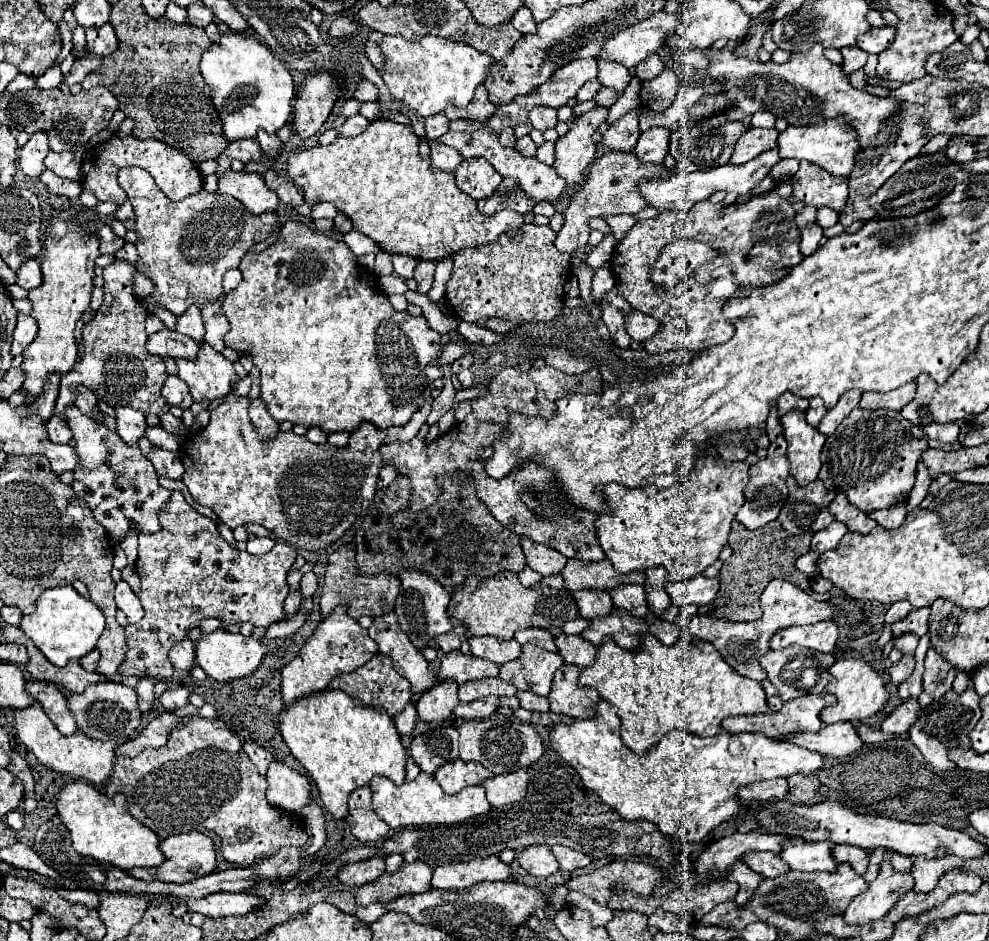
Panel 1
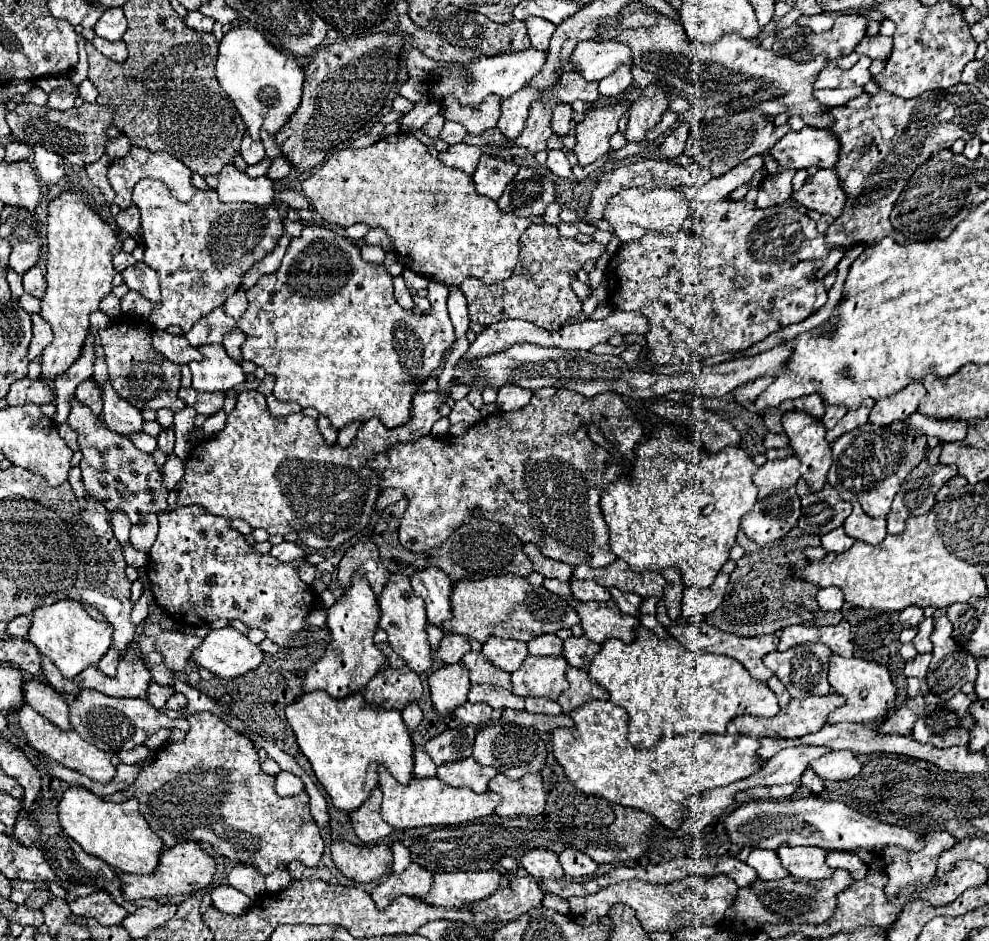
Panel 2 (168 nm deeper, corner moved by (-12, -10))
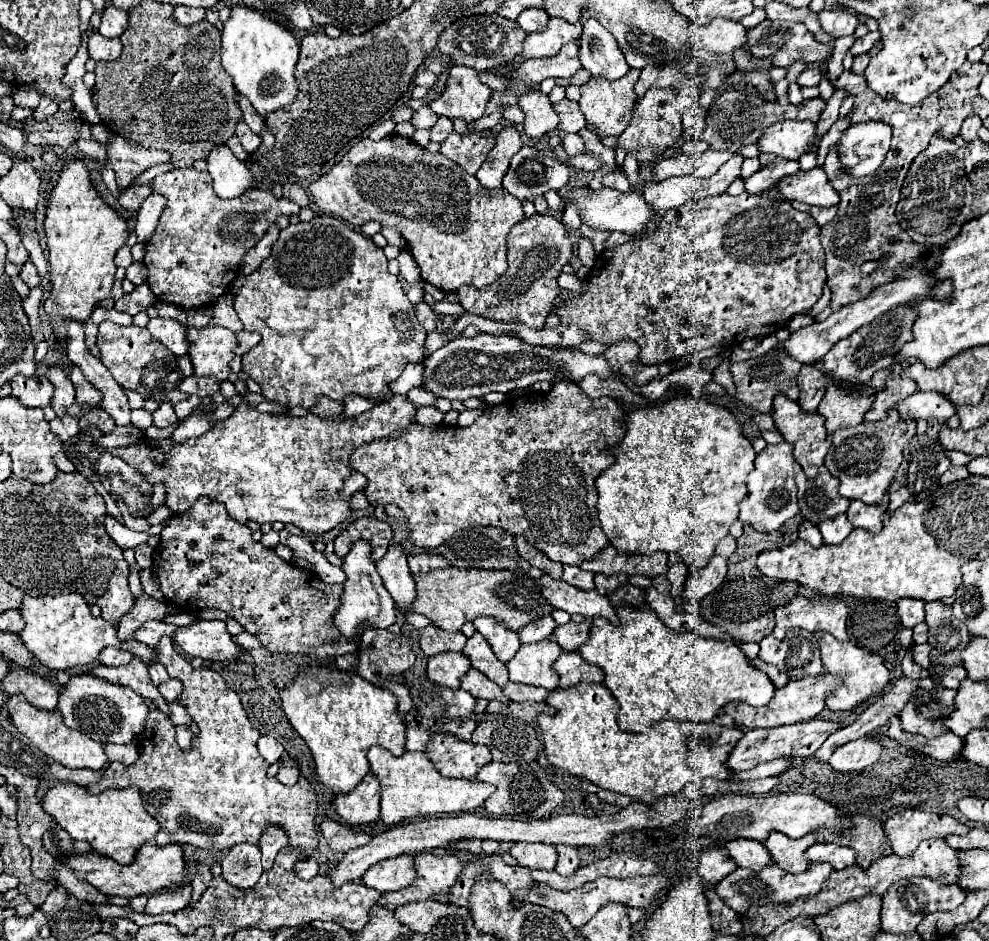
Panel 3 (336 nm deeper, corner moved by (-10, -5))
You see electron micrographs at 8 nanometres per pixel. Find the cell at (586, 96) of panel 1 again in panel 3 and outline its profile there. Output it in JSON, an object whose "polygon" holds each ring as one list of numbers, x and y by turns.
{"polygon":[[596,18,584,22,584,32,580,36,580,62,592,76,604,76,608,80,620,78,630,70,616,38]]}

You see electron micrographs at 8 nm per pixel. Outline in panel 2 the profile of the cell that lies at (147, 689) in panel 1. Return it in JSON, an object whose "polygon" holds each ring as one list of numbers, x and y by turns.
{"polygon":[[150,683,146,699,148,699,148,701,150,701,158,711,162,711,164,705,166,705,166,699,172,697,172,695,174,695,174,689,172,689,172,687,160,687,160,685]]}

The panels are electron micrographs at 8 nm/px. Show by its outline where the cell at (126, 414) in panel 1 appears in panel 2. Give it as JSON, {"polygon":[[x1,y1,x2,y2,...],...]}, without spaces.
{"polygon":[[110,383,104,385,102,401,104,401,102,421,104,421,104,425,108,429,112,429,112,431,116,431,120,435,142,433,142,423,144,423,142,413,138,409,134,409,128,401,114,395,114,389,112,389]]}

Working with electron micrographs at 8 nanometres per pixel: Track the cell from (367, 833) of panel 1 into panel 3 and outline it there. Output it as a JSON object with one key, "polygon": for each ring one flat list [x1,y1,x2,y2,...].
{"polygon":[[368,772,364,780,352,792,340,792,334,796,336,812,348,824,370,824,380,820,380,784,378,778]]}

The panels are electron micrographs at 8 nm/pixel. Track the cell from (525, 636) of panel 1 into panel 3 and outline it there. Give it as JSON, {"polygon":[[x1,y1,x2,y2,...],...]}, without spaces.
{"polygon":[[542,616,530,624,526,624,524,628,518,630,520,642,522,644,530,644,530,642,540,642,540,640,550,640,554,634,556,622,552,616]]}

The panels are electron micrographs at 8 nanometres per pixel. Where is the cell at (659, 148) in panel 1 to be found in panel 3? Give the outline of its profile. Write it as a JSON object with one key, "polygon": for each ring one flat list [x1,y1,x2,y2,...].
{"polygon":[[692,104,686,112,684,112,684,118,682,118,682,124,684,124,684,140,692,140,696,136,700,136,706,128,706,110,698,104]]}

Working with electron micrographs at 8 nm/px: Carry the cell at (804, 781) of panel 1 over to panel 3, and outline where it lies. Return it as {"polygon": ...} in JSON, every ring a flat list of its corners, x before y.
{"polygon":[[906,676,898,678,896,684,884,692,882,696,878,696,878,700,866,708,866,712,862,716,858,716,858,720,846,728,840,728,840,732,834,732,822,746,820,750,814,754,820,762,826,762,834,748,848,742,848,740,854,740,854,738,860,738,860,736,866,736,868,732,884,726,890,722,890,716,898,714,904,704,908,702,908,698,912,696,912,692,918,688,918,680,910,680]]}

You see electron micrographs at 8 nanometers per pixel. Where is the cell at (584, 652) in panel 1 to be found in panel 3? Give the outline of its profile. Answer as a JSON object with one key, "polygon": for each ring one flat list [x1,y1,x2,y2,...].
{"polygon":[[570,620,564,626,556,626,554,640,562,646,562,650,576,652,582,644,588,642,588,632,590,632,590,624,586,620,580,622,580,624,576,624,576,622]]}

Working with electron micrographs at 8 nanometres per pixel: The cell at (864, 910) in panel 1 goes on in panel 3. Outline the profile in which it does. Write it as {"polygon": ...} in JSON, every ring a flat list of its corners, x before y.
{"polygon":[[904,810,896,812,886,820,886,832,892,842,894,854,908,856,926,838,946,838,950,834,964,836,968,826,956,822,948,814,930,814,924,810]]}

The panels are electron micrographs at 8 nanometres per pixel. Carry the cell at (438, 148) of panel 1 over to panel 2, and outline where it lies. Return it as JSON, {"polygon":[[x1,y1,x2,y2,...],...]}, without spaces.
{"polygon":[[436,115,436,117,432,117,430,123,424,125,424,129,428,131,428,135,432,139,438,139,440,137,440,131,442,131,442,125,444,125,444,117,442,115]]}

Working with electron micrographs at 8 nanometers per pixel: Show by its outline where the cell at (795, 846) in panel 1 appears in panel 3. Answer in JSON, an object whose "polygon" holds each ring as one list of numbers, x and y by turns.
{"polygon":[[772,832,764,846,768,850,768,854,772,856,772,860,786,872,804,872,804,868,808,868,808,860,804,860,804,852,816,842,814,834,806,834,802,838,788,838,786,834,780,832]]}

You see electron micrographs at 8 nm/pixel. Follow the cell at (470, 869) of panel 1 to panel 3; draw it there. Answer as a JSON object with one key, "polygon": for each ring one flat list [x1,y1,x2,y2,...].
{"polygon":[[422,852,414,856,414,868,416,868,416,880,410,886,398,892,382,894,376,900,376,904,394,910,402,904,416,902,416,900,428,900,428,898,434,898,438,902,448,902,446,892,450,892,464,864,452,854,436,856,430,852]]}

